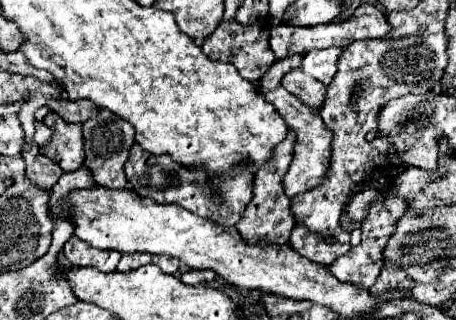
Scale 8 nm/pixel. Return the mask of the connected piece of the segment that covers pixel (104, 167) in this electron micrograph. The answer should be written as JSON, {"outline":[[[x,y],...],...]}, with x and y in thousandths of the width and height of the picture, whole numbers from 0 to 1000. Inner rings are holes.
{"outline":[[[211,341],[215,353],[180,384],[184,403],[184,472],[189,472],[189,503],[184,516],[206,541],[206,566],[224,584],[276,584],[276,547],[272,547],[272,516],[285,484],[285,459],[294,447],[294,397],[241,353],[241,341]]]}

